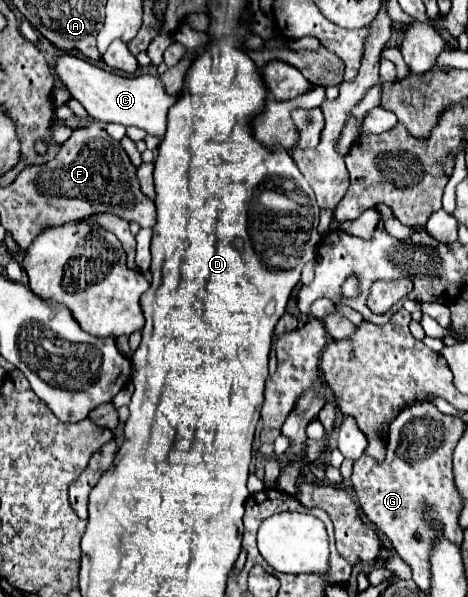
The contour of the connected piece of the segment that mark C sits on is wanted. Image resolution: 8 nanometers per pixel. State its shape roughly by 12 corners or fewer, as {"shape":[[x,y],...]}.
{"shape":[[72,53],[56,77],[88,115],[164,137],[176,97],[156,75],[120,77]]}

